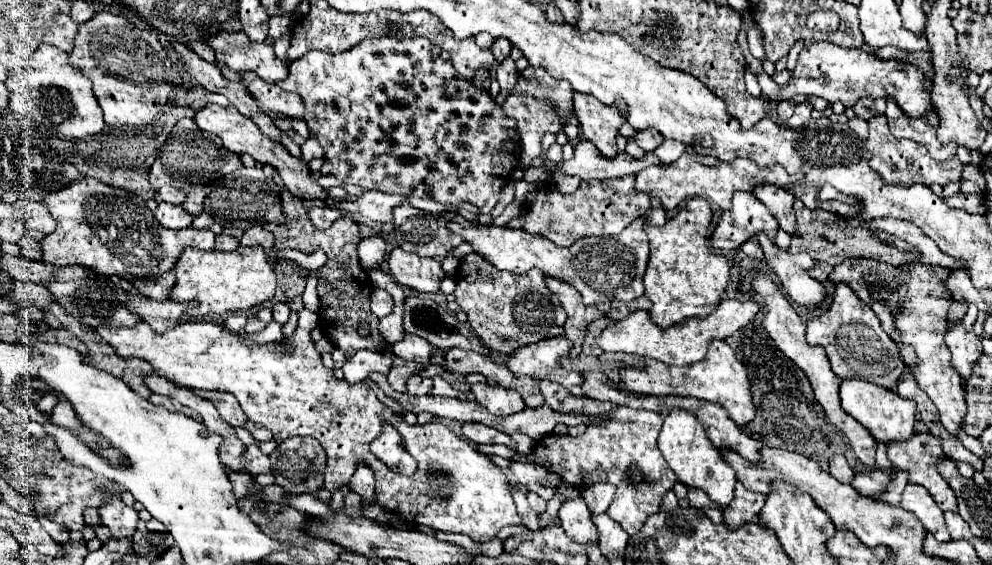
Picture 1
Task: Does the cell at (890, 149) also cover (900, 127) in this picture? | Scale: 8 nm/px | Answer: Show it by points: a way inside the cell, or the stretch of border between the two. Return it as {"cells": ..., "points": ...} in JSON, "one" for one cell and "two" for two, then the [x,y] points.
{"cells":"two","points":[[895,138],[909,139],[917,142],[917,144],[926,146],[929,154],[936,161],[947,161],[956,156]]}

